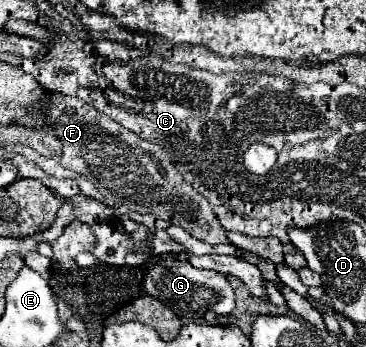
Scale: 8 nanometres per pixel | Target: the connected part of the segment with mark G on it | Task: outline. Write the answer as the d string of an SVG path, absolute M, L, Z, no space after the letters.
M166 259L156 263L156 267L152 267L144 279L144 289L152 297L160 299L166 307L170 307L184 323L200 319L200 313L204 311L228 315L234 309L234 289L230 287L226 275L210 269L196 269L188 261Z

